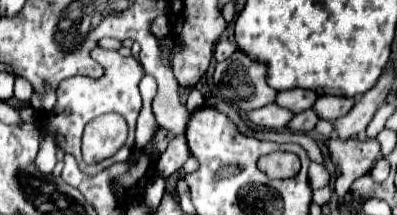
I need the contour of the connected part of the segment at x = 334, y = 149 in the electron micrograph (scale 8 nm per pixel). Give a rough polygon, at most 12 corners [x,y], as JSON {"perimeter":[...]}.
{"perimeter":[[331,138],[327,146],[339,166],[335,192],[343,198],[353,180],[379,160],[377,140]]}

